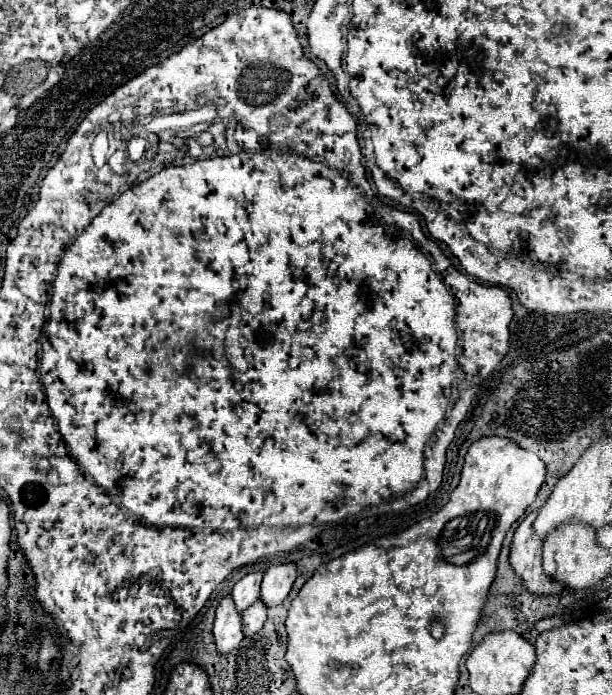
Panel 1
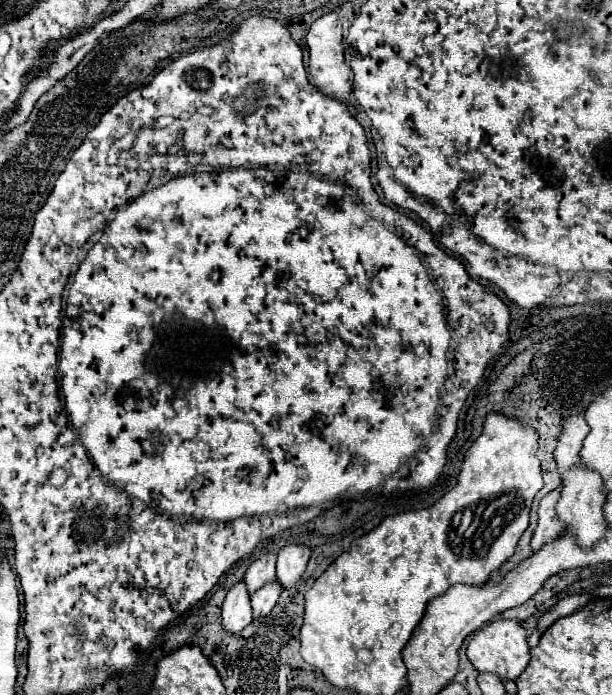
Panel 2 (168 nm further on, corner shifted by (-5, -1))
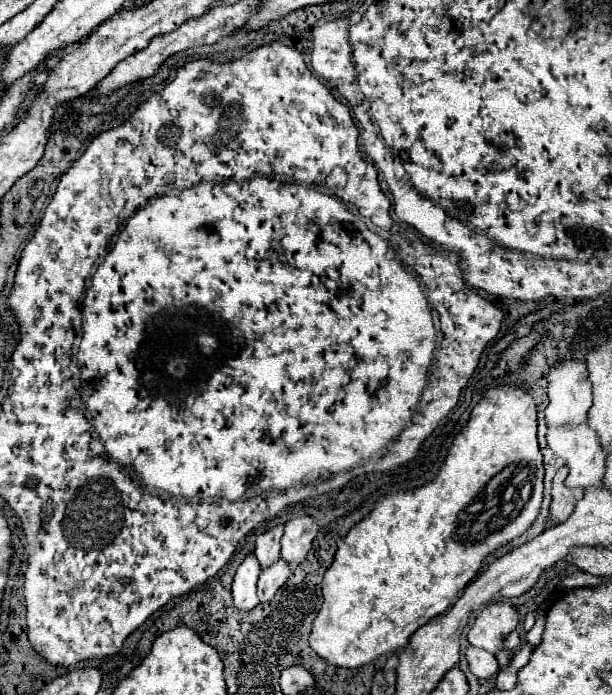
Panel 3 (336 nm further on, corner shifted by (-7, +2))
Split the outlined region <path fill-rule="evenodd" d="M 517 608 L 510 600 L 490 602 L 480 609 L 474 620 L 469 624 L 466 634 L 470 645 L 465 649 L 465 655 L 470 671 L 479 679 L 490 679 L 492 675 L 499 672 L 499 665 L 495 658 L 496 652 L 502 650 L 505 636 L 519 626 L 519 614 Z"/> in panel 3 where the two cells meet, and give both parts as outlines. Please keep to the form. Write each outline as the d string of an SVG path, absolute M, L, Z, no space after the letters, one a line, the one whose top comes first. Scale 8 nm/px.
M510 600L486 604L466 628L469 644L496 655L496 652L502 650L505 636L519 626L519 614L516 609Z
M468 645L465 650L470 671L479 679L490 679L492 675L499 672L500 667L491 652L473 645Z

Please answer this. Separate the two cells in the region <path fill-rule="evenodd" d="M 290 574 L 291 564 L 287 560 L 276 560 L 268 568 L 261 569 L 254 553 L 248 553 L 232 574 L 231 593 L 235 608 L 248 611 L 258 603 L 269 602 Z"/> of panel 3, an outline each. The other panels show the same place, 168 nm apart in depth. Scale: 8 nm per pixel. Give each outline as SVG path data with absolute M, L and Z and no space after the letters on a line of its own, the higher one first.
M248 553L244 560L235 567L231 593L235 608L241 611L253 610L260 603L257 583L260 577L260 561L254 553Z
M279 559L266 569L261 569L257 583L257 593L260 603L273 599L291 574L291 564L287 560Z

